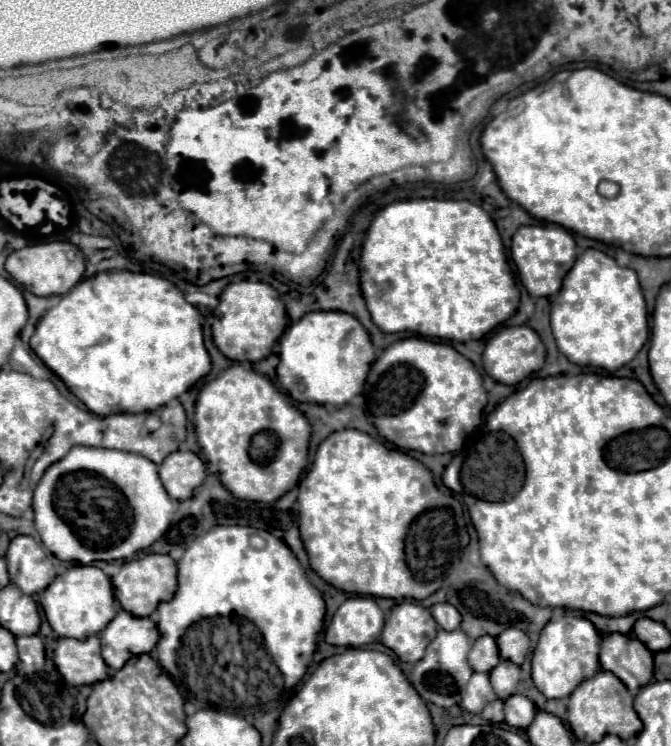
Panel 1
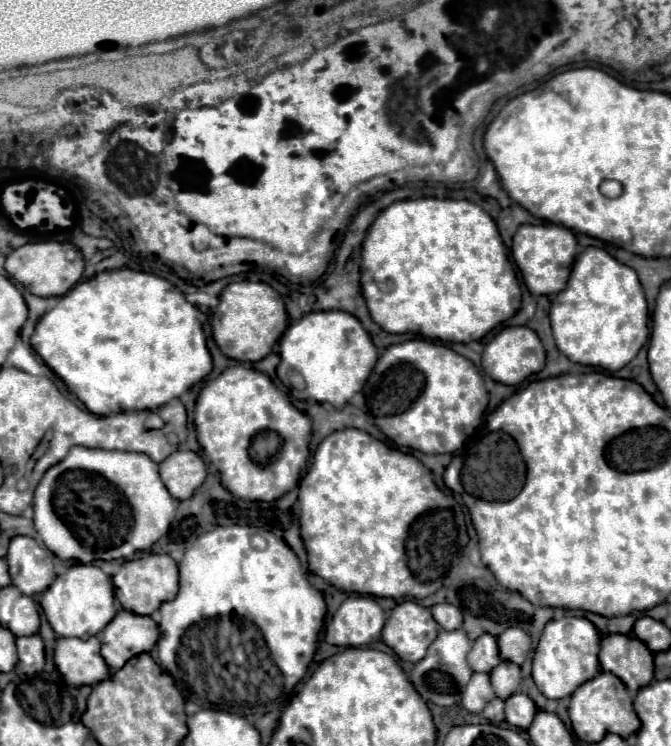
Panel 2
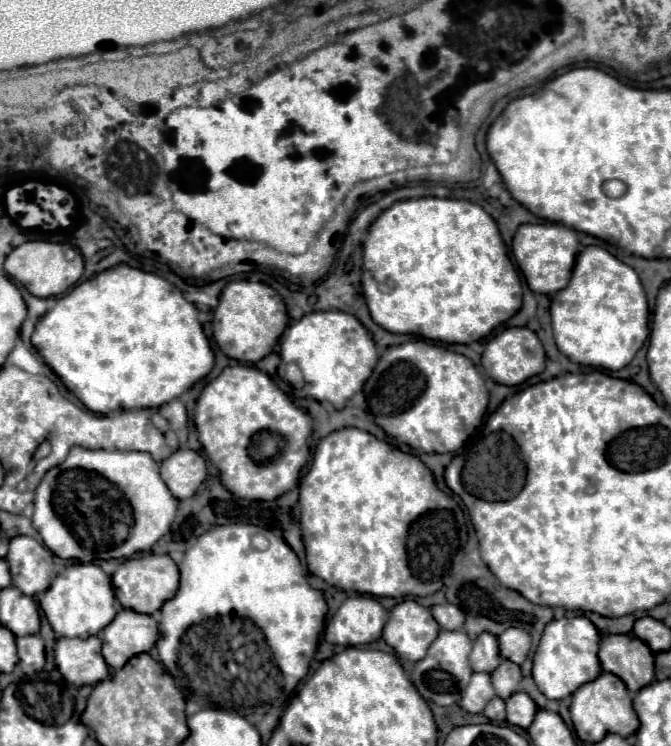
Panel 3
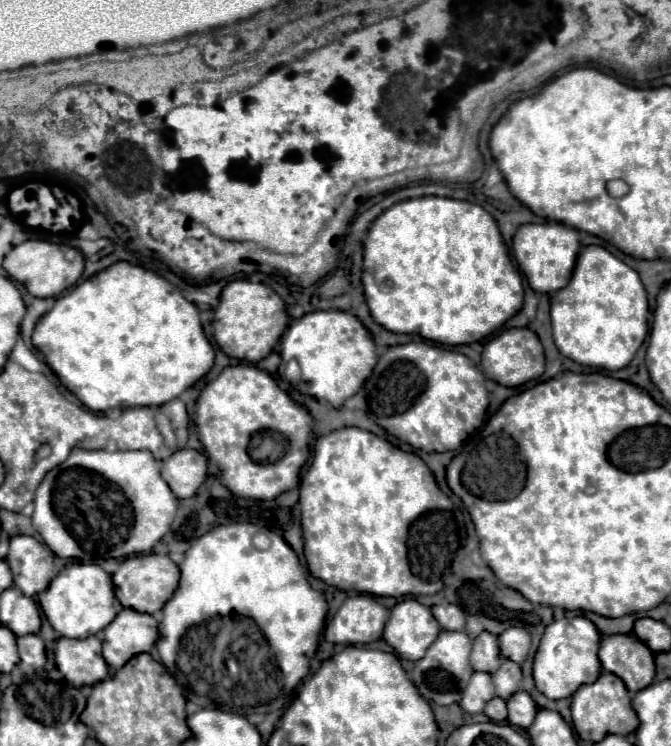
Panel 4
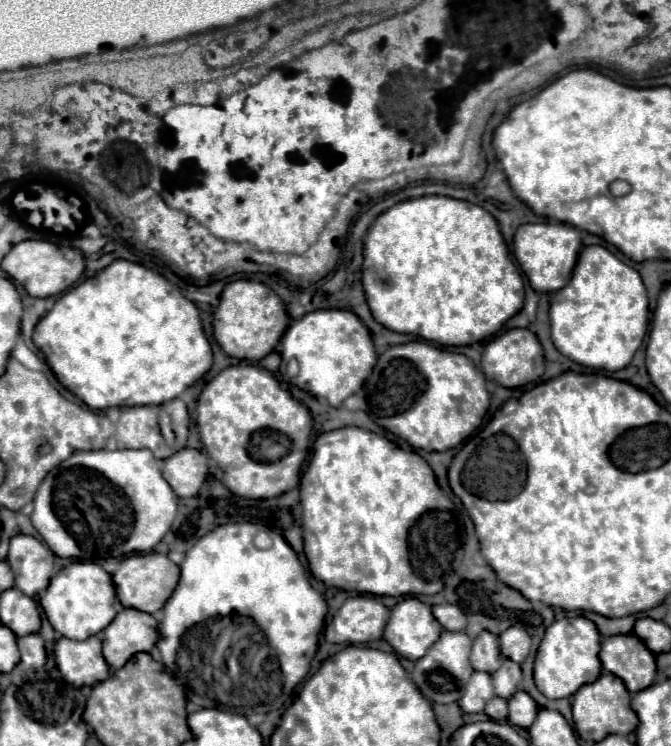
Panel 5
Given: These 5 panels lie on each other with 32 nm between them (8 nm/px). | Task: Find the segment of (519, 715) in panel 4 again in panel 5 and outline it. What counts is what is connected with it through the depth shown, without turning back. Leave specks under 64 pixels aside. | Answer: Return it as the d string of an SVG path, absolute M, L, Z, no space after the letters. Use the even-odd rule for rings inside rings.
M522 690L508 700L508 708L510 708L508 722L520 728L528 728L538 712L538 704L532 700L528 692L522 692Z

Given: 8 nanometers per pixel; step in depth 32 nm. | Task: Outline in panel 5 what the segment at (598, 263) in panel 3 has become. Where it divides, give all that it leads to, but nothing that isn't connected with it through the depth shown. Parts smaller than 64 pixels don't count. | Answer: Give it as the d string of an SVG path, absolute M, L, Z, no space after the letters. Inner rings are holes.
M604 246L582 248L572 280L550 298L550 336L570 360L606 372L622 370L648 328L648 296L640 274Z

